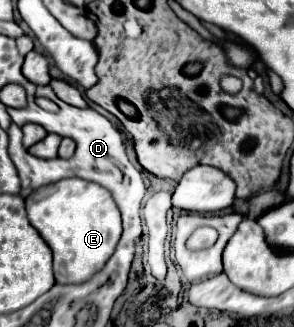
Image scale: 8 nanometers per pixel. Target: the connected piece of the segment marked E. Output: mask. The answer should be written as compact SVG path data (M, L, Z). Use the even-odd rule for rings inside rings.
M80 177L34 189L26 197L26 211L30 223L54 253L54 279L62 285L78 285L96 275L114 253L122 233L120 211L110 191L98 183L82 181Z

